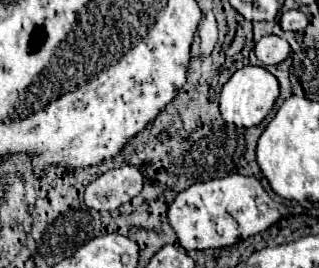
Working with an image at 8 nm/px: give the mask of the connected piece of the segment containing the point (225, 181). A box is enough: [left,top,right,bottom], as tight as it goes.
[169,174,287,250]

